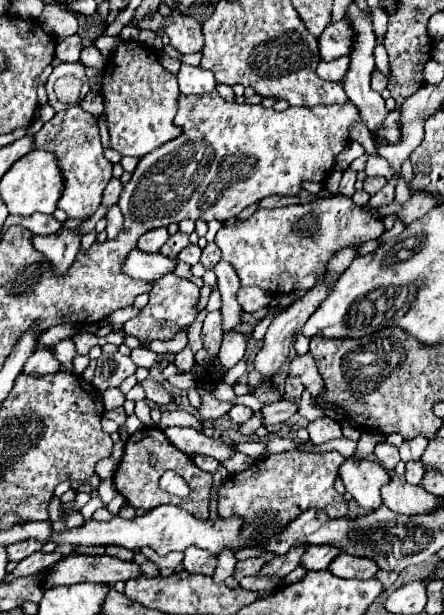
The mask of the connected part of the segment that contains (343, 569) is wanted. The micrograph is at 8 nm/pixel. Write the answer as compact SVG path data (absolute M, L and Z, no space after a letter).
M339 554L331 564L329 572L337 578L373 578L377 574L377 564L373 564L369 558L353 558L349 554Z

